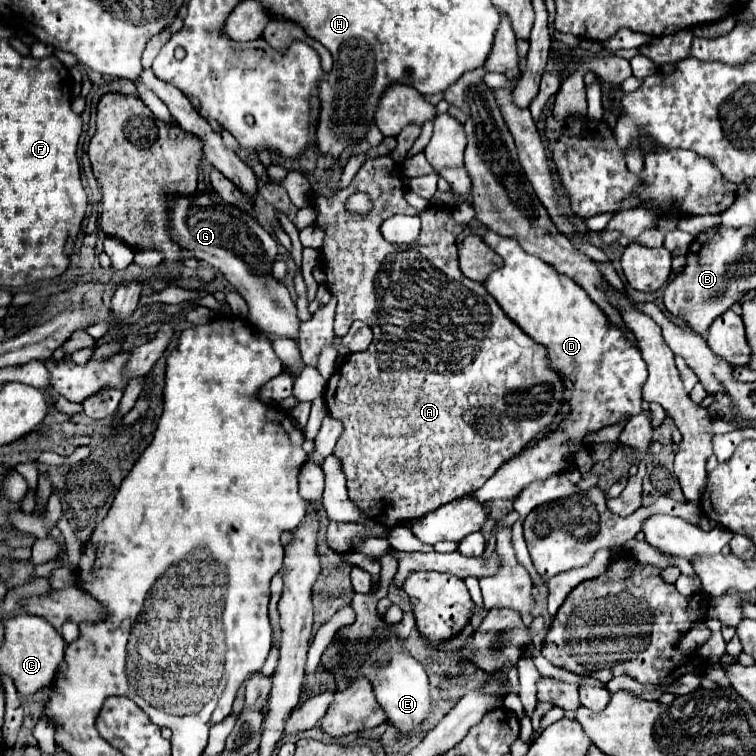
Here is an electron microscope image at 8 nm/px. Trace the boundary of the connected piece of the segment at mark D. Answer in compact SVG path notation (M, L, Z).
M486 231L484 241L504 259L504 267L494 271L484 285L504 313L528 337L546 349L548 367L562 375L562 403L568 405L570 413L570 417L564 419L556 431L550 431L532 447L526 447L508 459L478 491L472 493L478 501L494 501L514 499L528 483L546 479L562 473L566 467L572 467L574 455L586 447L586 435L608 425L622 423L632 415L644 413L641 405L642 385L648 371L640 357L640 349L632 345L626 335L614 327L614 323L608 319L604 321L604 311L570 277L558 273L552 265L540 261L538 257L528 255L518 241L510 237L500 237L494 231Z

